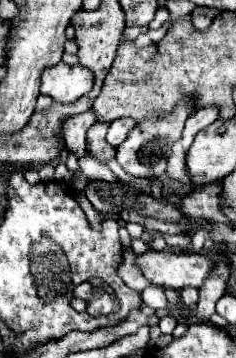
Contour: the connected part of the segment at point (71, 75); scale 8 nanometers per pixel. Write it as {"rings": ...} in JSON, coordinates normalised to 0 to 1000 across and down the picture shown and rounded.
{"rings":[[[246,176],[178,204],[169,254],[246,288],[314,288],[347,265],[381,260],[398,237],[398,209],[347,182]]]}

